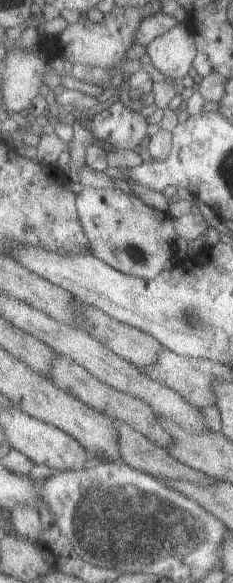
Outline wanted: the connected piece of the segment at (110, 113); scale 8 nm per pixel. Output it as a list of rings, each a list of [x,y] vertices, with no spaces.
[[[114,99],[110,106],[96,111],[96,116],[91,118],[89,130],[94,138],[107,140],[118,152],[123,153],[125,150],[138,148],[144,138],[149,136],[148,117],[142,112],[130,110],[126,104]]]

